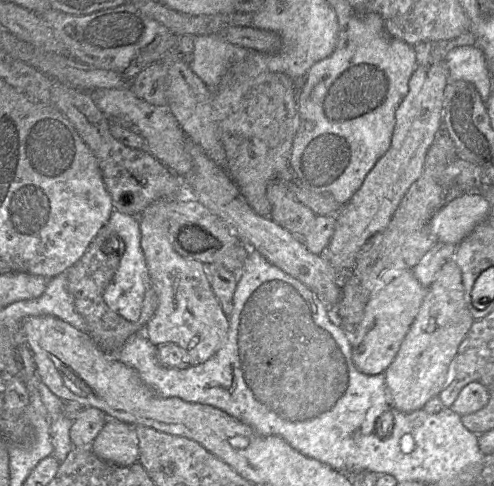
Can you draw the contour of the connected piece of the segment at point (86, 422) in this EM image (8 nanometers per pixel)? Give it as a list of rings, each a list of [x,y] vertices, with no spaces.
[[[88,406],[72,421],[70,438],[73,446],[90,447],[108,417],[99,408]]]

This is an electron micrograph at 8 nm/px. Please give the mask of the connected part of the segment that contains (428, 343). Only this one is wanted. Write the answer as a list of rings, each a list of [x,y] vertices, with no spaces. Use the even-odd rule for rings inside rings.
[[[454,258],[450,259],[428,288],[394,360],[384,372],[389,399],[395,409],[410,413],[423,409],[428,400],[438,396],[450,379],[459,345],[474,320],[466,305],[461,271]]]

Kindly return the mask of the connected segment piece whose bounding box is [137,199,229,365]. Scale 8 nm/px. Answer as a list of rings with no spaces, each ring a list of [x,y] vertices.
[[[159,199],[137,216],[141,232],[141,248],[154,289],[157,309],[144,328],[147,339],[155,346],[174,343],[184,349],[190,365],[200,364],[213,356],[224,344],[229,317],[225,315],[206,274],[206,265],[179,255],[168,236],[168,203]]]

